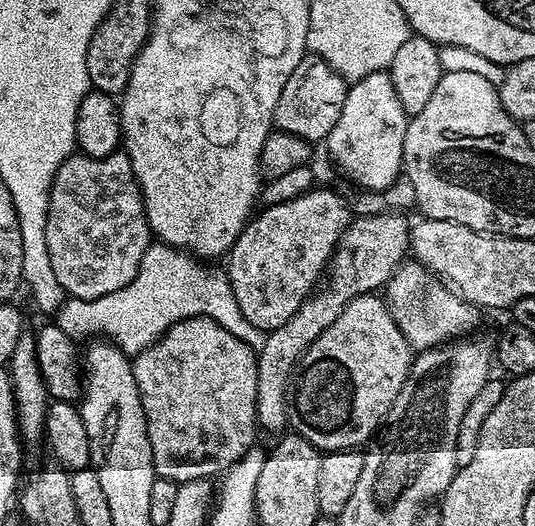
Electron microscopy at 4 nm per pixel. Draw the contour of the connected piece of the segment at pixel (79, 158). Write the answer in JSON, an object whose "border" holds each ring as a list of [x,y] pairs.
{"border":[[[125,150],[113,151],[103,159],[81,153],[67,157],[52,181],[44,237],[48,241],[48,261],[52,261],[52,273],[56,273],[56,281],[60,281],[69,298],[104,297],[104,293],[116,293],[116,289],[124,289],[124,285],[136,277],[152,236],[142,194]]]}

